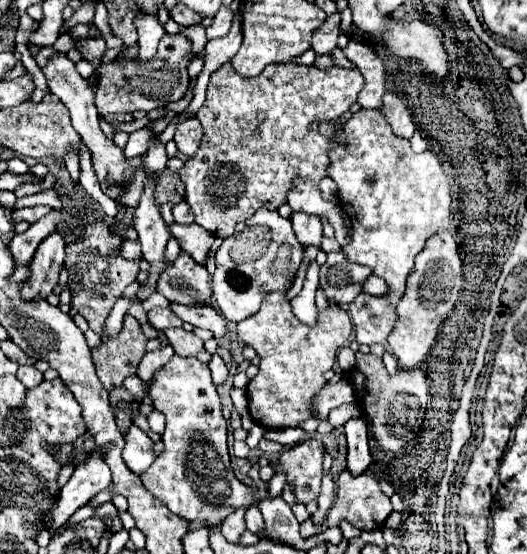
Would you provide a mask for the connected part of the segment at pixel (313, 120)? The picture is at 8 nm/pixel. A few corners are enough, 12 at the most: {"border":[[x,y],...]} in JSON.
{"border":[[341,66],[213,72],[199,152],[179,170],[225,240],[345,144],[319,124],[365,78]]}

